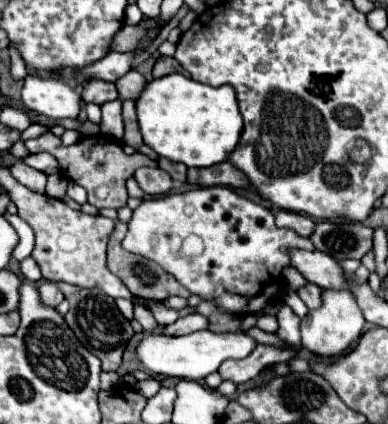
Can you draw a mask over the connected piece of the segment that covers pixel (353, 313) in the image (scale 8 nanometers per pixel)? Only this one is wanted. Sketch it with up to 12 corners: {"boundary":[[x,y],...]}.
{"boundary":[[349,289],[323,291],[301,321],[301,345],[341,357],[363,333]]}

